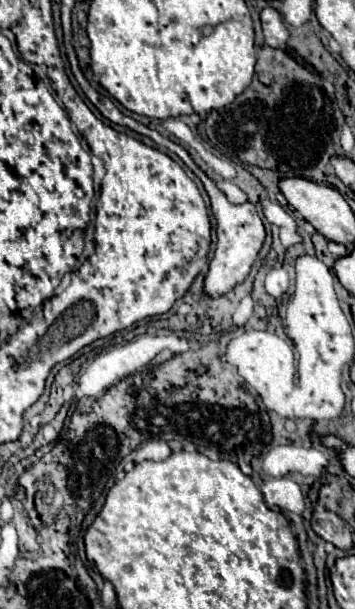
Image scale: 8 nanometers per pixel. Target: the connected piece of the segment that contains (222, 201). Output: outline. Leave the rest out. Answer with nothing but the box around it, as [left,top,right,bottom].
[116,114,266,298]

